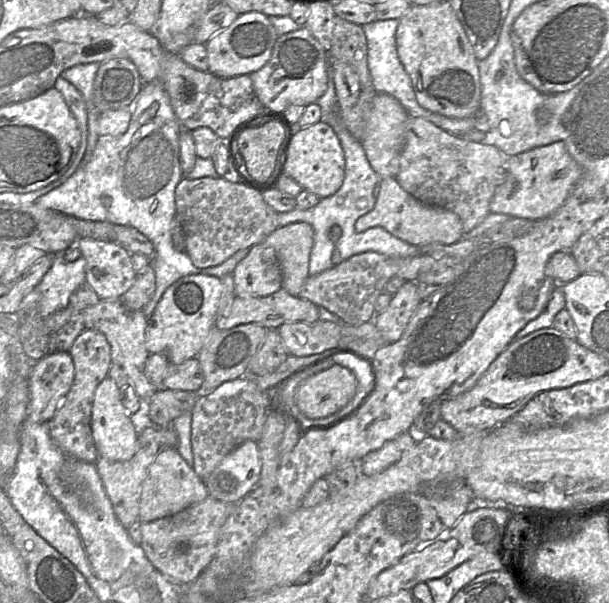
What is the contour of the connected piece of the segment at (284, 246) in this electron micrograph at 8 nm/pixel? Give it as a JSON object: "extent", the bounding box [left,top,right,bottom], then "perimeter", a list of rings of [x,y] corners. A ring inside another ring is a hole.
{"extent":[264,222,314,296],"perimeter":[[[294,222],[278,227],[264,241],[264,245],[273,248],[277,254],[282,271],[282,287],[292,296],[299,292],[309,277],[309,259],[314,245],[314,229],[307,222]]]}

